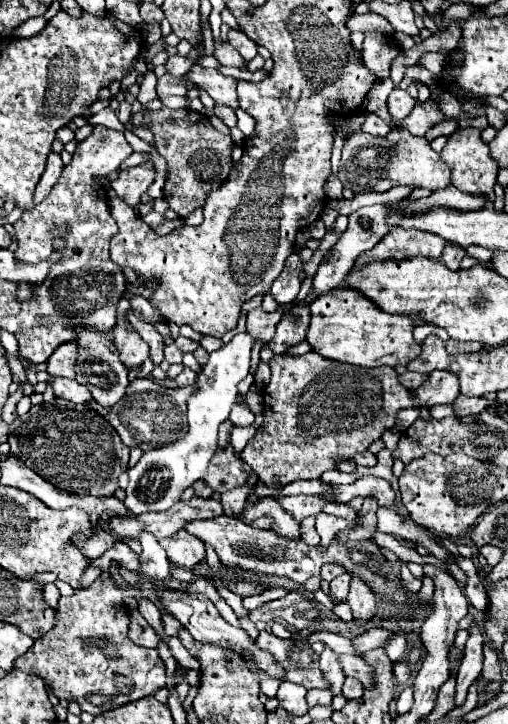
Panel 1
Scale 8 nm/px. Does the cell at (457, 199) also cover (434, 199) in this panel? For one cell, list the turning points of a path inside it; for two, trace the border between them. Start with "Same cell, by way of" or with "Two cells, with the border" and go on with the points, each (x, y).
Same cell, by way of (446, 196)

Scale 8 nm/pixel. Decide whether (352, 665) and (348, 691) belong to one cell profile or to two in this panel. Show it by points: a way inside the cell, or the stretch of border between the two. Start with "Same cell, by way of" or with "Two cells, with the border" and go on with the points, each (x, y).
Two cells, with the border (346, 677), (356, 678), (359, 682), (361, 682), (361, 684), (365, 688)

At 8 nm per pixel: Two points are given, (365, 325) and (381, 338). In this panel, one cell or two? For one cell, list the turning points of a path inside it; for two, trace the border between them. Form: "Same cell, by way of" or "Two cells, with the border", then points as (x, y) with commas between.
Same cell, by way of (375, 330)

